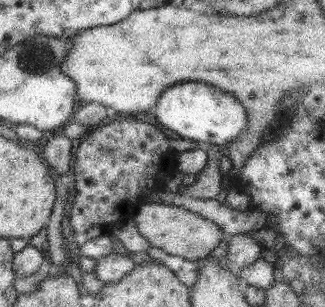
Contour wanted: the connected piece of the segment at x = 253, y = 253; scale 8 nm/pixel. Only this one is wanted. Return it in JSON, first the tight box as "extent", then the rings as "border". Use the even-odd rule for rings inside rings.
{"extent":[227,233,261,275],"border":[[[248,233],[231,235],[227,255],[230,264],[227,270],[231,274],[239,275],[244,266],[261,258],[261,247],[261,243]]]}

